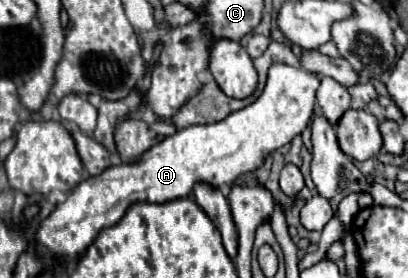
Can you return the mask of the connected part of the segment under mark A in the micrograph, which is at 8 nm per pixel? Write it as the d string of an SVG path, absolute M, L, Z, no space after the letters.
M282 63L272 65L266 87L252 105L230 113L218 123L180 129L146 151L138 163L108 167L96 177L80 181L74 193L42 221L36 233L38 247L48 257L60 253L66 259L76 259L96 239L100 229L116 225L134 203L168 203L190 197L196 183L218 189L262 167L272 151L288 145L308 127L318 85L320 81L314 73Z

